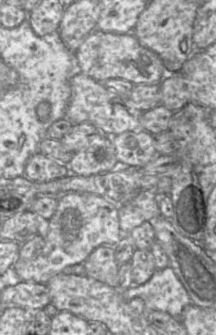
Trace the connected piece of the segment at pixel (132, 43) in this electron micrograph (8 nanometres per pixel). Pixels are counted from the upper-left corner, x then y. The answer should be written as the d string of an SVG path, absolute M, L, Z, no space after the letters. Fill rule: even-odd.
M96 29L84 39L74 52L74 56L77 61L77 71L97 81L121 78L134 85L158 84L168 74L158 54L143 47L133 33L119 34Z

